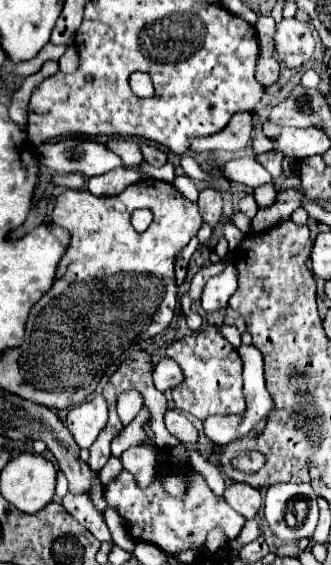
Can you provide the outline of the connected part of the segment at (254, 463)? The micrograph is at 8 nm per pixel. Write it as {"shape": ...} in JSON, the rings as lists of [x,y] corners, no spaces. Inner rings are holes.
{"shape":[[[256,451],[242,452],[232,460],[232,464],[242,472],[257,472],[264,464],[264,456]]]}

